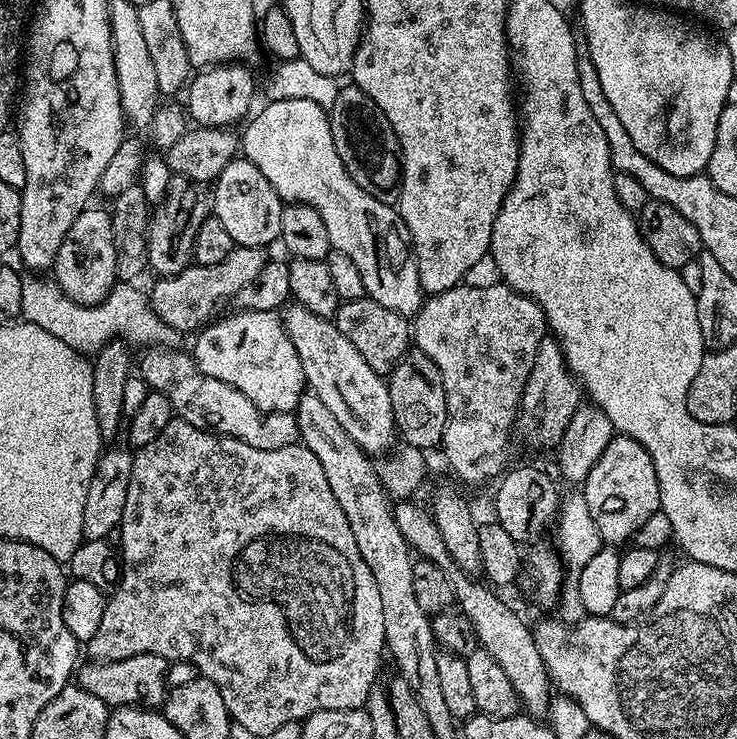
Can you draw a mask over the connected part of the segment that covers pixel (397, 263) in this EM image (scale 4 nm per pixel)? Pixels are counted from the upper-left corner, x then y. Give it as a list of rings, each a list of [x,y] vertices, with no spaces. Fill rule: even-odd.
[[[307,98],[268,100],[265,105],[243,125],[243,159],[262,170],[266,182],[274,186],[281,200],[309,204],[322,214],[333,249],[346,254],[358,266],[367,299],[386,306],[386,310],[415,317],[422,303],[422,289],[416,257],[412,255],[412,239],[399,211],[366,194],[350,178],[342,158],[338,158],[328,112],[322,106]]]

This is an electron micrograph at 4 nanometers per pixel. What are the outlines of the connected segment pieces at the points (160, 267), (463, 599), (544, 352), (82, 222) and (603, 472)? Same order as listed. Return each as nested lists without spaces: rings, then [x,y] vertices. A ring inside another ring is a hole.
[[[173,175],[166,198],[161,204],[155,205],[148,226],[148,268],[160,278],[176,276],[193,263],[192,251],[198,226],[210,214],[210,204],[206,192],[201,185],[184,176]]]
[[[400,502],[392,509],[392,518],[398,524],[398,530],[402,530],[402,538],[406,538],[409,548],[417,557],[429,560],[444,571],[459,611],[463,612],[472,624],[477,645],[485,648],[490,658],[494,658],[494,662],[502,666],[506,678],[510,678],[510,686],[514,686],[514,690],[520,695],[523,711],[529,716],[547,717],[548,704],[554,695],[554,685],[542,662],[542,654],[538,654],[538,646],[534,646],[530,624],[527,624],[502,597],[495,596],[487,583],[458,571],[454,558],[450,558],[446,550],[446,542],[442,542],[442,534],[438,534],[435,519],[425,509],[424,513],[418,505],[410,503],[412,502]]]
[[[555,338],[544,339],[538,346],[538,354],[534,354],[534,366],[530,366],[530,378],[526,378],[520,407],[516,409],[515,435],[532,448],[555,449],[581,403],[582,390],[575,376],[568,371],[560,343]]]
[[[89,206],[82,214],[78,214],[78,218],[74,218],[74,226],[70,226],[70,234],[62,238],[62,246],[58,248],[50,272],[55,284],[74,302],[82,305],[97,304],[107,298],[118,279],[114,234],[110,215],[105,209],[103,212],[100,208]]]
[[[613,435],[606,450],[602,450],[602,458],[594,462],[594,470],[590,470],[584,479],[582,491],[586,506],[590,506],[594,526],[598,526],[598,534],[605,545],[627,545],[635,537],[638,526],[642,526],[650,514],[660,511],[654,462],[650,462],[650,454],[646,454],[644,447],[629,436]]]

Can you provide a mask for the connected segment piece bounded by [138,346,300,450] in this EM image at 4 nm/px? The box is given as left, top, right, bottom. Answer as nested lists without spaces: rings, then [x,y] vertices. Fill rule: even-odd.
[[[157,346],[147,349],[143,355],[138,376],[145,381],[151,391],[164,395],[171,411],[179,419],[190,422],[190,426],[198,426],[205,432],[216,432],[220,436],[233,436],[246,442],[246,446],[258,446],[258,450],[278,450],[282,446],[299,441],[300,431],[293,413],[262,411],[258,406],[254,406],[254,402],[250,402],[250,398],[246,398],[246,394],[242,394],[242,390],[238,390],[226,382],[218,382],[218,378],[210,378],[206,374],[202,374],[202,370],[187,351]]]

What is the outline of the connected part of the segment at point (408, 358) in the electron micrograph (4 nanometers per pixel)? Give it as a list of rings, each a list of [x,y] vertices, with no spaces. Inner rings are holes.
[[[409,350],[387,373],[386,379],[399,439],[421,450],[437,447],[446,430],[446,386],[442,386],[438,366],[419,350]]]

